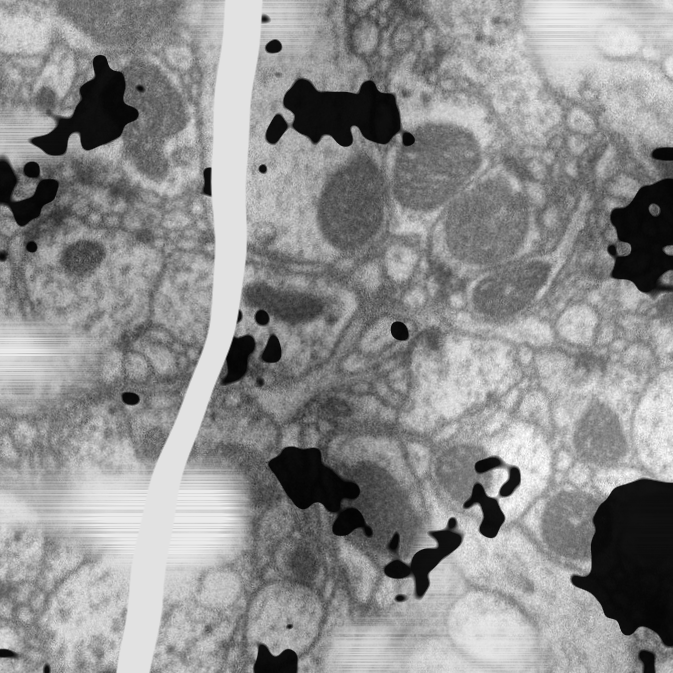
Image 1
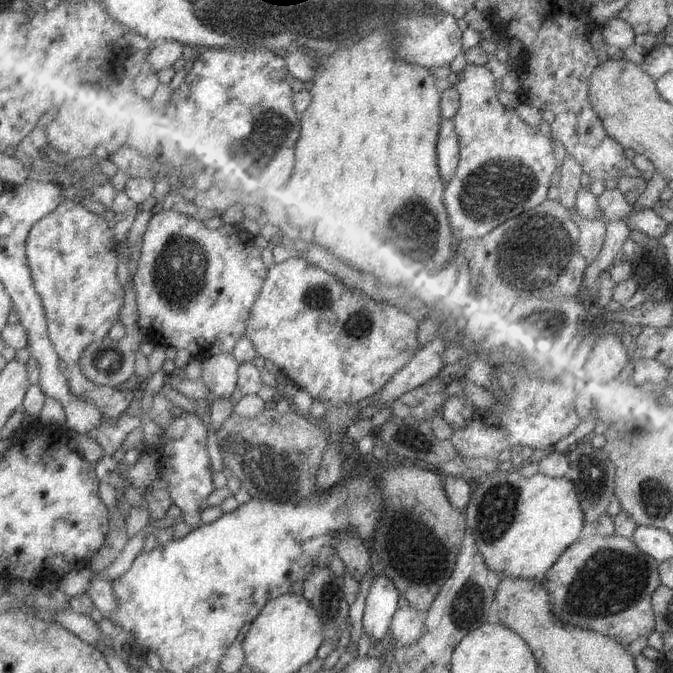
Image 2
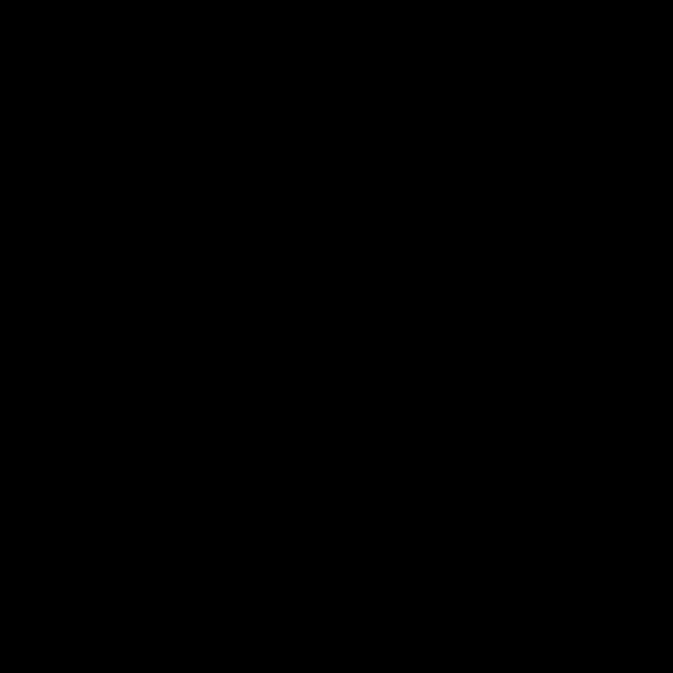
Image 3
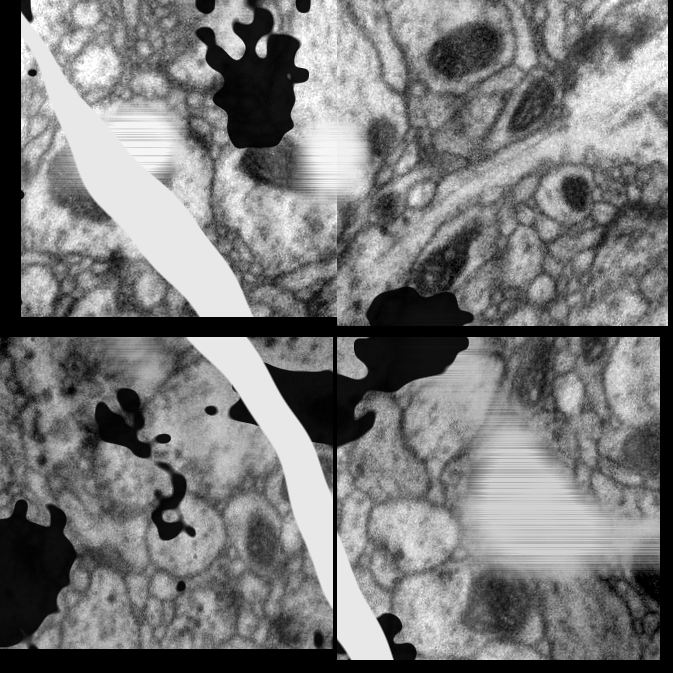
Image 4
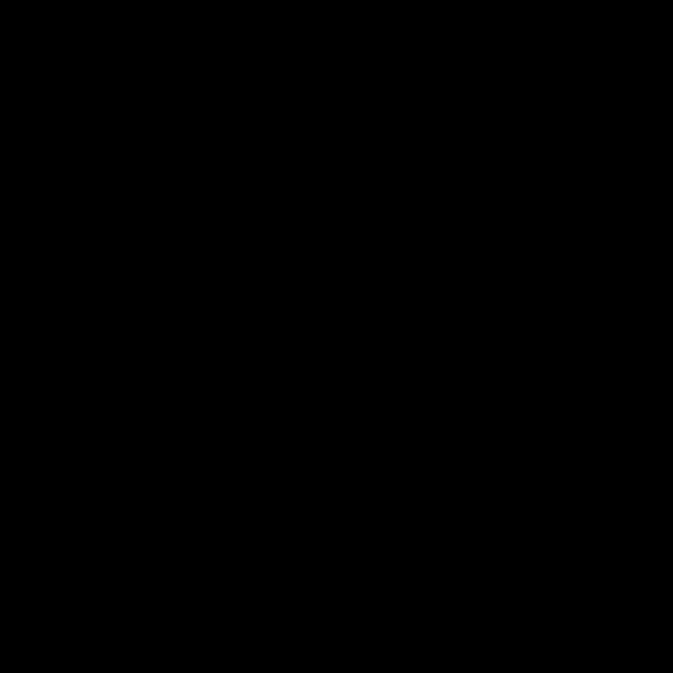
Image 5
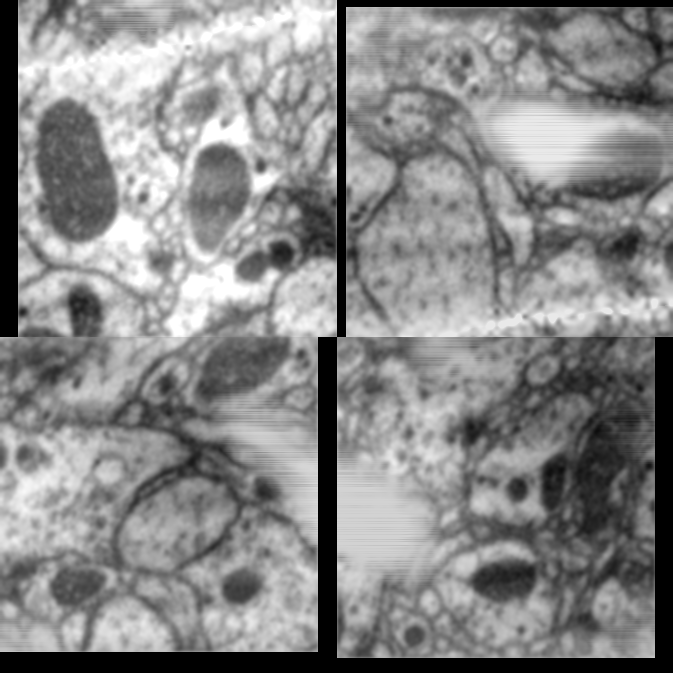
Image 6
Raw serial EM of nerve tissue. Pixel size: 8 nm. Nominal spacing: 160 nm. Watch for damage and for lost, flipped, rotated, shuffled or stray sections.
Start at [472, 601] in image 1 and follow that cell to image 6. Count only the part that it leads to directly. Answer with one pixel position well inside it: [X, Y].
[126, 638]

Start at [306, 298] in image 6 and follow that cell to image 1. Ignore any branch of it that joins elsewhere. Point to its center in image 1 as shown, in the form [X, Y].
[286, 618]

